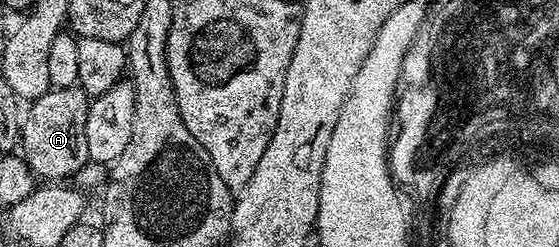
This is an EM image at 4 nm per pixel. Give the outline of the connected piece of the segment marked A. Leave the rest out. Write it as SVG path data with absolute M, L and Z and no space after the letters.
M79 84L70 88L49 88L45 94L31 103L32 106L22 118L19 130L19 145L24 145L22 157L28 162L37 175L45 174L48 180L64 180L73 172L89 163L86 152L86 120L88 119L88 93Z

